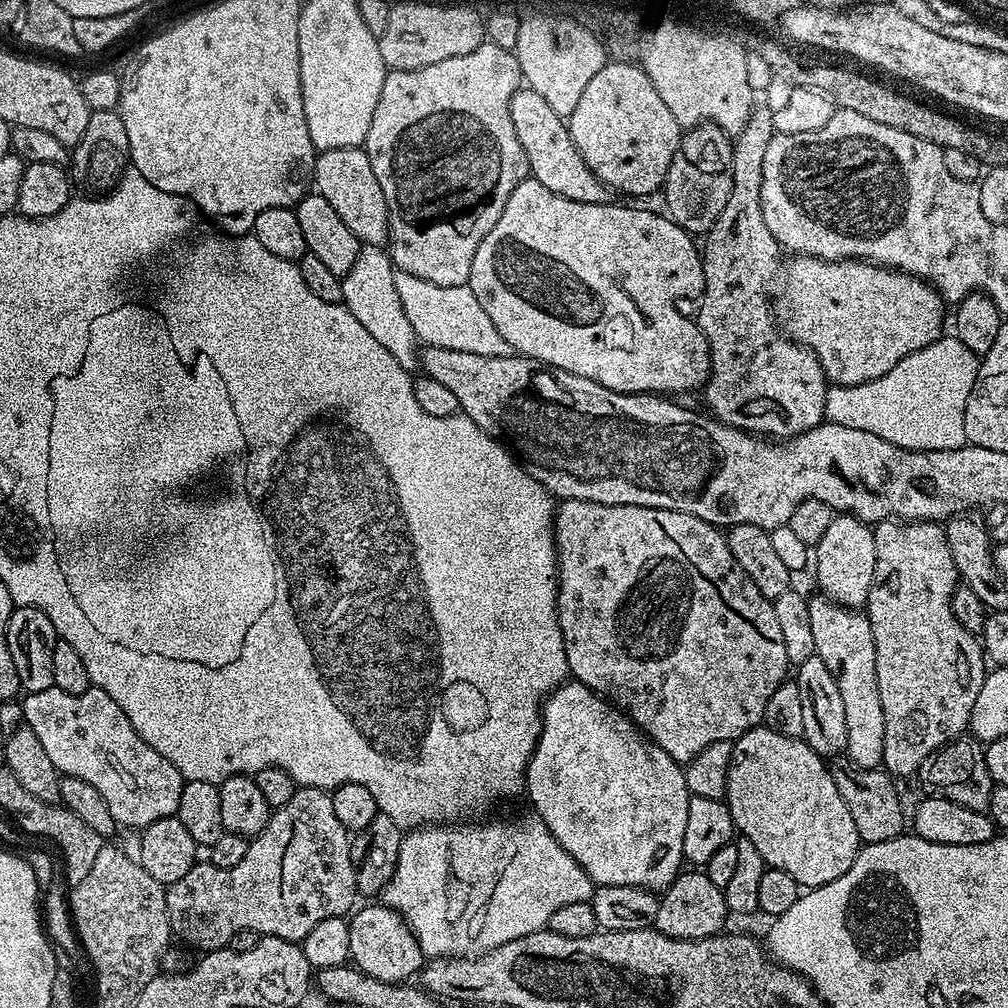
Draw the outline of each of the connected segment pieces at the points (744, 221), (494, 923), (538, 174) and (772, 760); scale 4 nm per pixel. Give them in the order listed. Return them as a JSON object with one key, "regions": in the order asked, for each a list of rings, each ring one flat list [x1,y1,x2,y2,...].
{"regions":[[[760,106,753,107,752,113,750,114,750,118,746,122,746,126,744,127,741,132,735,133,734,139,732,140,732,148,733,148,733,186,730,189,730,198,726,201,726,206,723,207,721,214,718,216,716,221,714,222,713,226,706,235,703,237,702,240,702,259,704,261,704,293,698,297,698,305,700,304,700,313,695,313,694,319,697,324,699,324,700,329,702,330,702,334,706,338,706,342,708,343,708,353,710,354,710,358,712,359,712,371,707,380,704,381,702,385,702,393,704,392,704,400,708,403,707,411,711,413,715,419,721,420,723,424,728,424,731,428,740,428,744,432,753,433,761,438,775,438,777,441,788,440,791,436,797,436,798,434,802,434,806,430,810,430,811,428,818,427,819,424,825,423,824,419,824,407,826,406,826,394,829,390,829,383,827,378,824,376,824,371,822,370,822,366,820,365,820,359,816,357,816,355,806,347,804,344,798,344,788,339,787,336,784,335,781,327,779,324,776,323,776,318,774,315,774,304,773,301,770,299,770,292,768,296,768,283,771,282,775,276,778,276,778,273,781,271,782,268,782,260,780,264,780,255,782,255,782,249,780,247,779,242,776,241,774,238,774,234,770,234,770,230,766,230,766,218,762,218,762,162,766,158,766,146,770,146,770,138,776,132,776,127,774,126,774,122,772,121,772,113,773,109,769,108,760,108]],[[527,815,520,816,517,820,488,820,485,824,468,824,472,822,433,824,411,829,401,839,400,849,398,850,398,866,394,870,390,882,384,888,382,900,412,927,412,932,420,944,420,949,424,951,425,957,482,956,485,952,493,952,495,948,506,942,514,942,514,938,522,938,531,932,547,929,554,910,558,910,562,906,570,906,574,902,591,901,594,885,586,874,586,870,582,866,578,866,578,862,574,858,570,858,570,854,566,854,566,850,562,850,560,843,552,837,550,830,541,822,539,816]],[[527,86,517,88,508,105,510,122,514,122,514,134,518,134,518,142,522,142,531,179,542,182,546,190,554,190,554,194,562,194,562,198,570,198,574,202,609,203,610,189,596,177,590,166,586,166,570,138,565,117,554,114,553,108]],[[763,726,752,728,746,734,742,734,732,745,726,790,728,791,726,803,732,815,733,829,743,839,754,842,754,847,758,849,758,854,762,854,767,867,786,870,786,874,790,874,790,878,799,882,801,889,807,890,818,886,826,886,826,882,834,882,838,878,842,878,842,874,846,874,846,870,850,870,850,866,854,866,854,858,862,847,858,826,854,826,854,818,850,818,850,810,846,810,846,802,842,802,842,794,838,794,838,786,834,782,832,769,826,763,825,757,816,753,803,738,778,734,774,730]]]}

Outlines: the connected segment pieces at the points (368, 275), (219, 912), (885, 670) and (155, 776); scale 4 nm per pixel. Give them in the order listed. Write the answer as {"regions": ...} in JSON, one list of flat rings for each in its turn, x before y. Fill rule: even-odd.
{"regions":[[[363,245,358,256,354,258,354,264,340,281,342,303,381,346,386,346,386,350,390,350,390,354,398,358,402,367,412,370,418,364,418,339,405,311,402,310,402,303,394,287,396,271,392,257,383,247]],[[297,787,294,798,286,806,275,809,268,817,268,825,251,837,246,858,238,866,219,868,212,863,195,864,178,882,167,885,166,914,177,941,185,940,190,947,206,953,227,948,238,930,254,930,260,937,303,942,318,922,335,916,347,917,357,903,355,900,358,893,354,866,350,862,350,833,335,817,331,795,323,788]],[[882,520,874,528,874,582,870,586,870,594,866,605,866,615,872,633,874,634,874,658,878,670,878,695,882,698,882,718,886,718,886,734,884,735,884,762,883,767,893,777,915,777,920,770,920,764,934,750,944,747,950,740,963,737,966,729,972,722,974,698,978,698,978,690,982,690,982,682,986,675,986,657,981,641,958,618,954,618,952,609,952,592,958,587,957,581,948,580,948,539,944,533,944,524,935,520]],[[52,687,27,693,22,703,24,724,38,734,50,762,61,776,90,782,110,806,117,825,143,830,158,818,176,815,186,783,184,776,174,762,166,762,154,746,142,742,138,730,130,726,130,718,122,714,110,694,93,687,82,694,66,694,66,690]]]}

